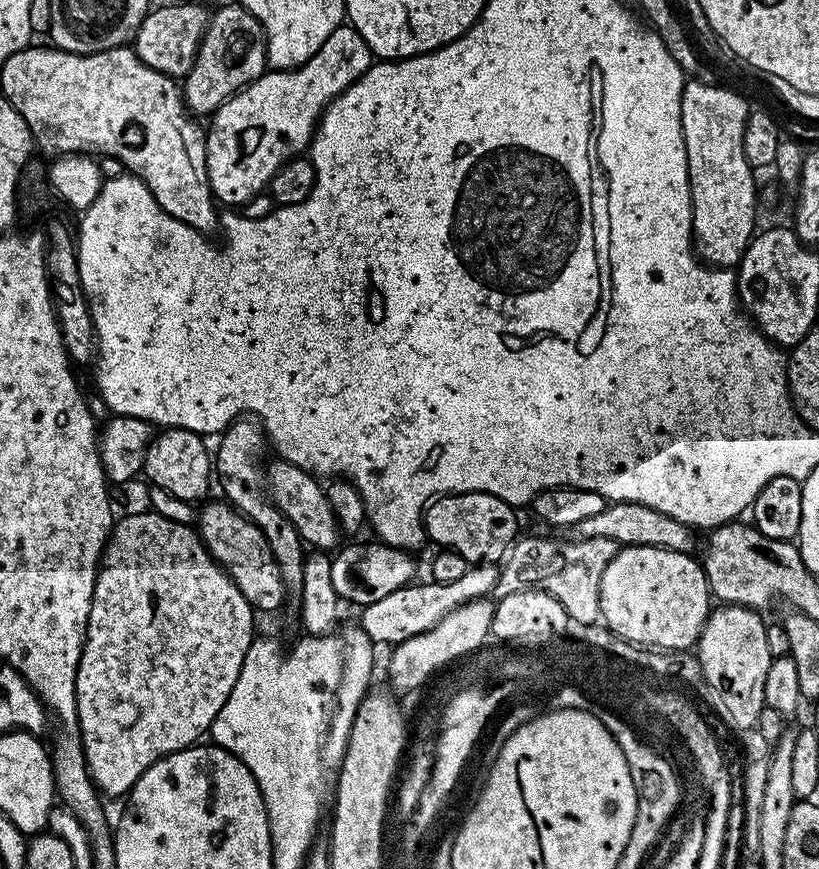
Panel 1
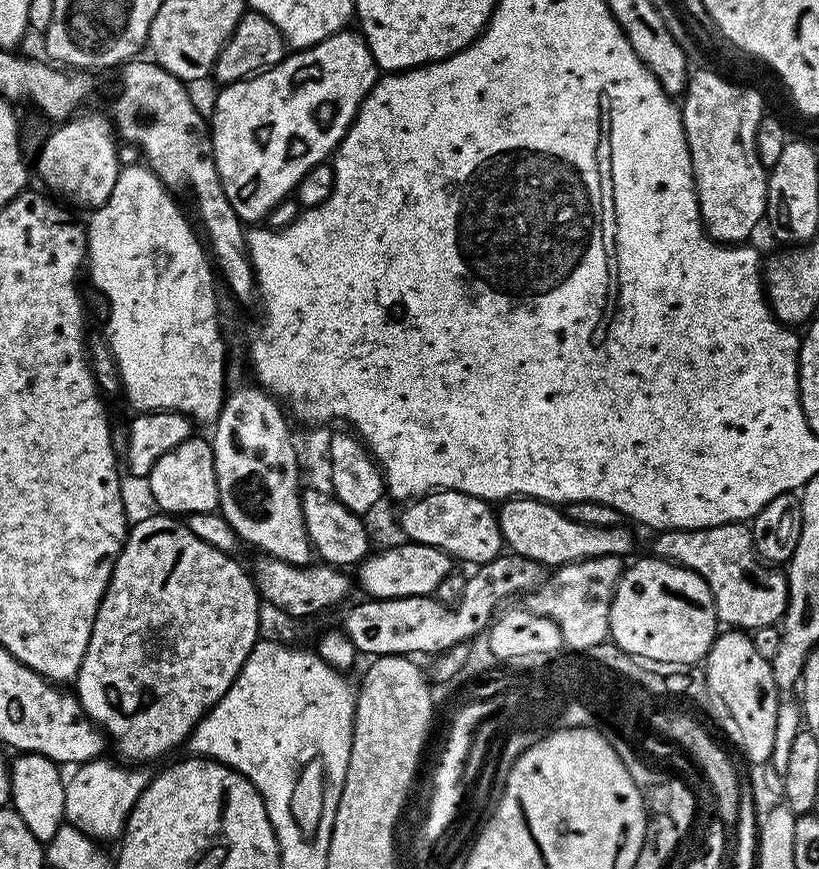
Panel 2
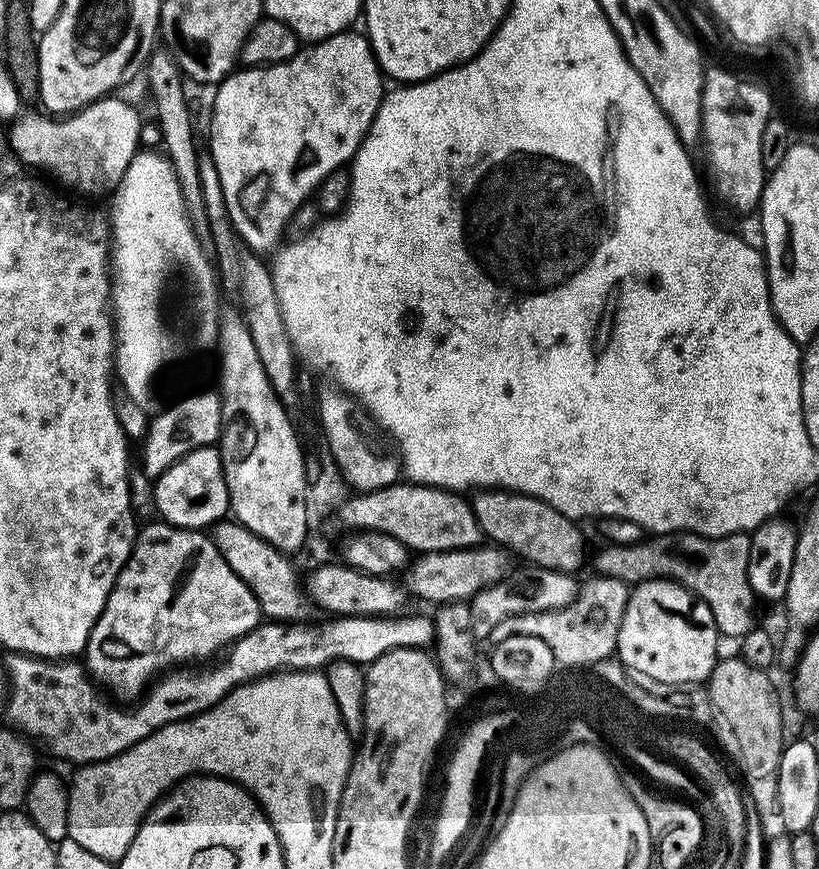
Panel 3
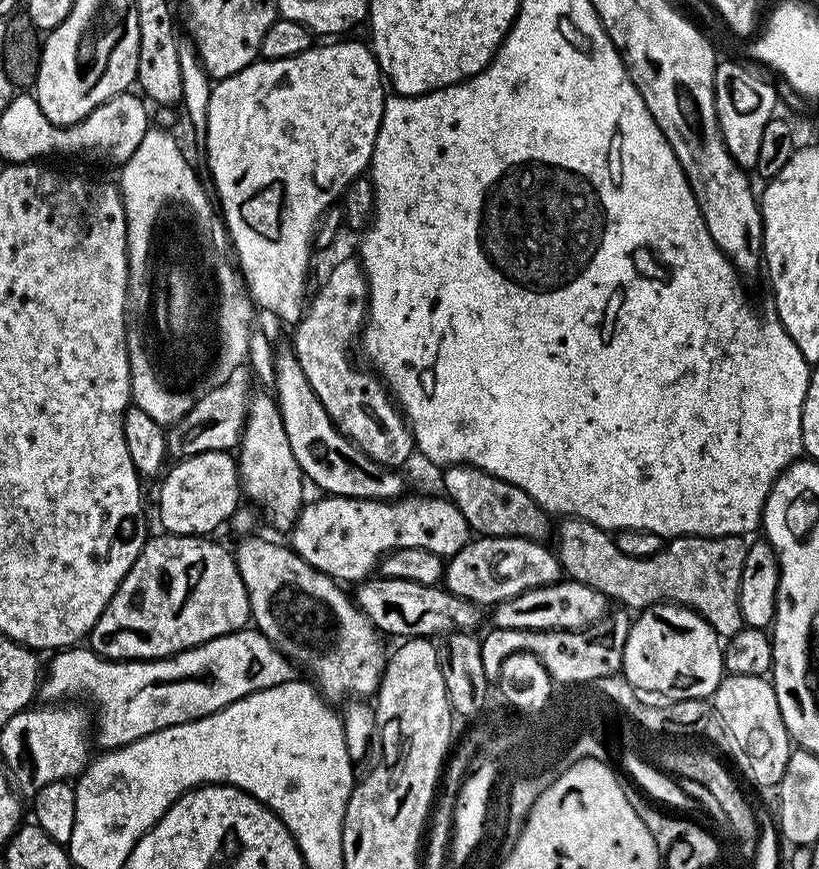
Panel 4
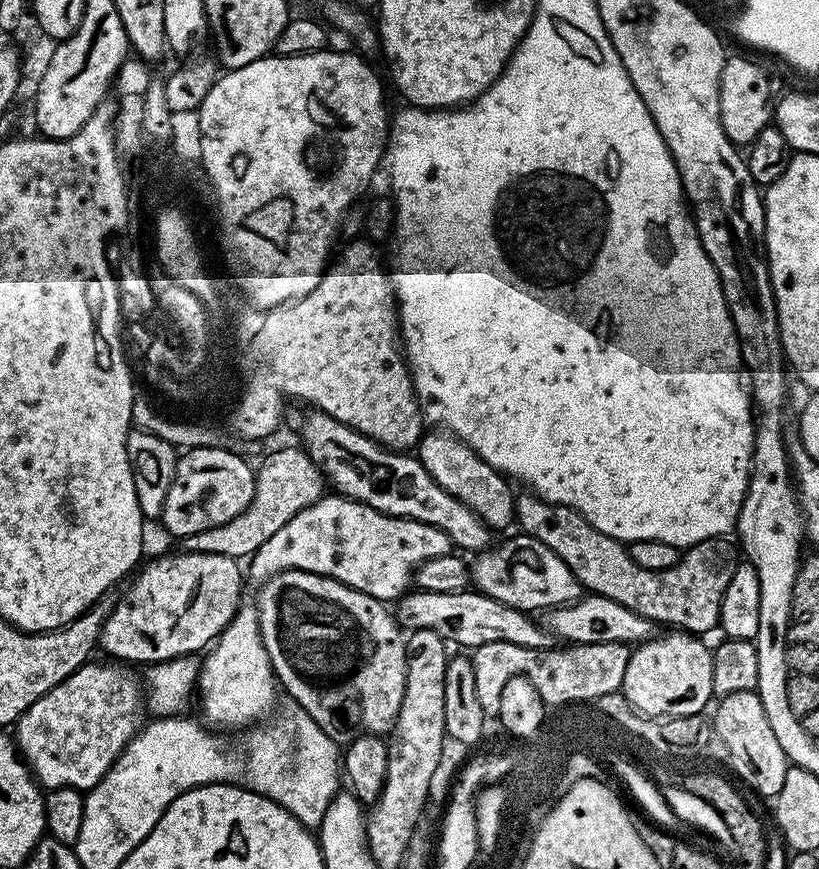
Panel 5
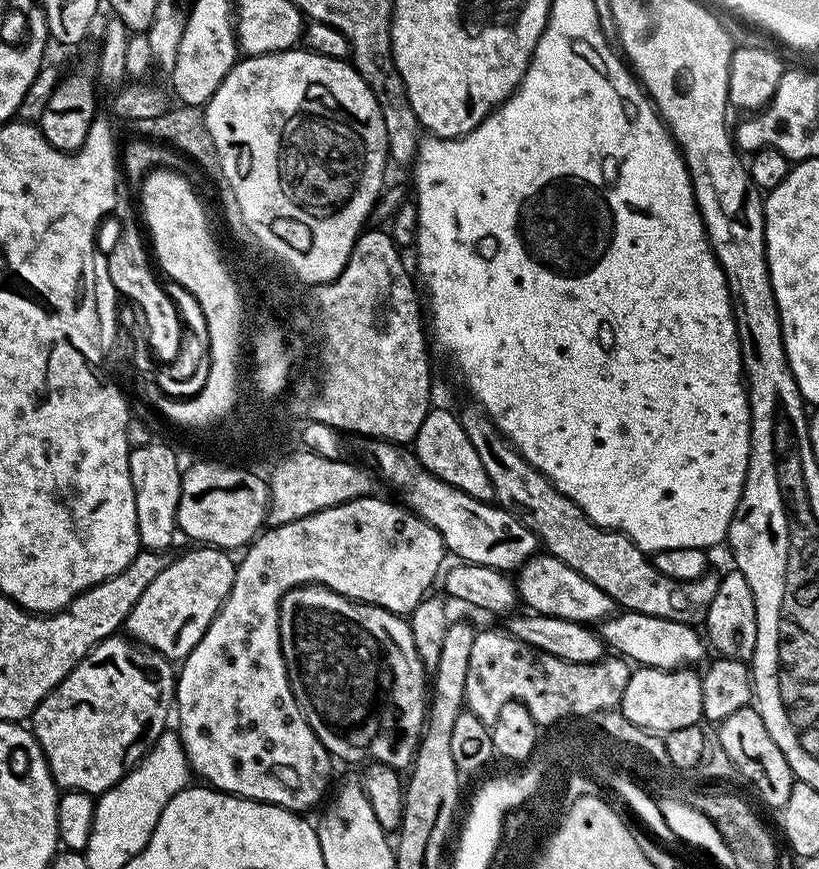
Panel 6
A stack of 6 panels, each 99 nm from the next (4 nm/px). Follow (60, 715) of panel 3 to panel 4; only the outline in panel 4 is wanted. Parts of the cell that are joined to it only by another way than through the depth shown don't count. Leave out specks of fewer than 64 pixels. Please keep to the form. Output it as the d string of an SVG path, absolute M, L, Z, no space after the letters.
M252 626L161 660L105 660L88 646L73 646L53 656L56 657L49 662L48 668L46 664L38 685L39 695L44 695L48 702L72 702L68 700L85 696L89 705L96 704L100 711L100 729L97 732L95 729L94 740L104 750L138 742L138 738L166 730L166 726L178 726L221 712L230 702L238 702L270 686L285 684L294 676L293 662L272 644L270 638Z

